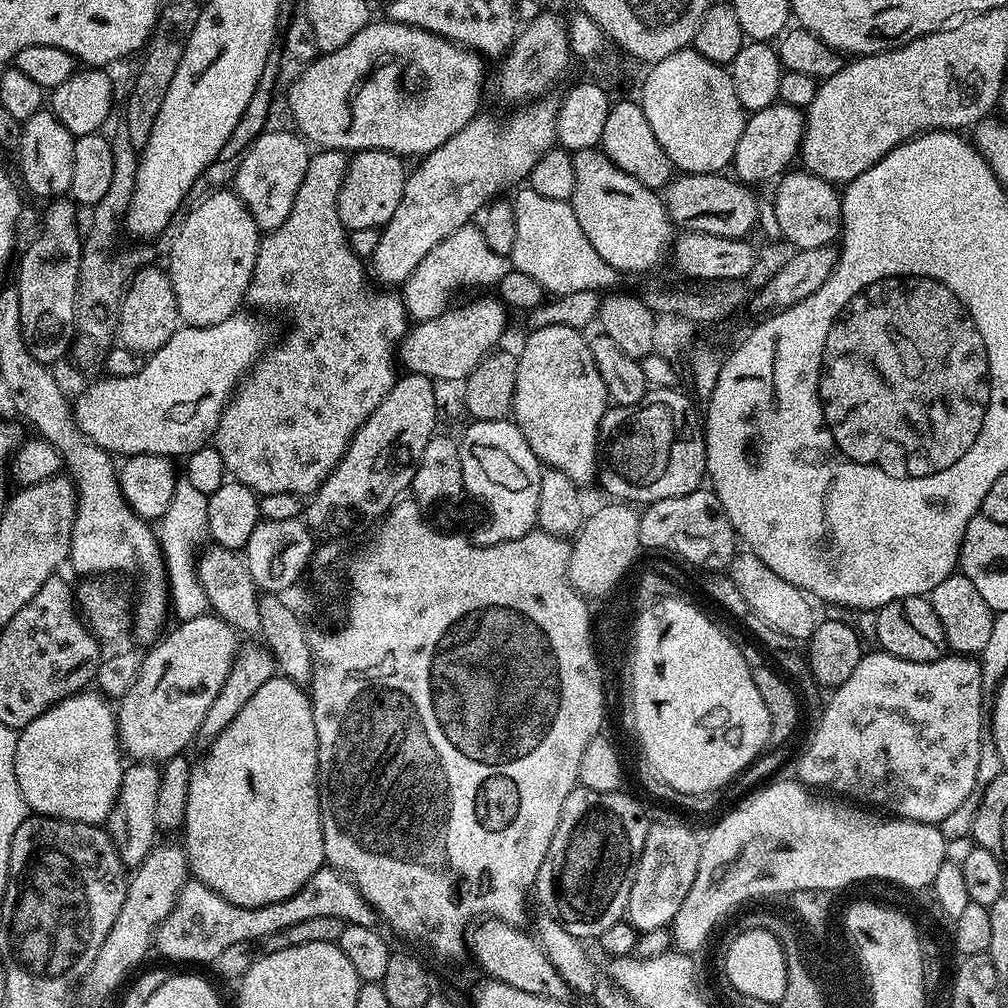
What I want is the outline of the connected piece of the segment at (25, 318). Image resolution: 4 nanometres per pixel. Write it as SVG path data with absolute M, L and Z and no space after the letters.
M56 198L44 212L44 229L40 232L40 240L36 240L24 253L19 253L20 273L14 280L18 290L18 302L22 310L22 334L30 354L38 358L38 362L52 366L55 360L69 355L74 339L76 323L76 287L80 273L80 254L82 251L82 228L76 225L77 205L68 198Z

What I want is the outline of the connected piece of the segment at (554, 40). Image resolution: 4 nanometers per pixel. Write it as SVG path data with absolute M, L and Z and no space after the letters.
M540 10L540 13L521 27L516 41L504 53L500 64L500 92L508 100L527 102L543 97L560 79L568 68L568 60L573 59L568 25L565 17L556 10Z

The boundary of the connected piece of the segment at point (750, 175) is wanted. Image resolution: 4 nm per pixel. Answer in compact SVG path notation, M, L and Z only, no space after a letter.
M779 102L772 103L764 109L753 111L745 119L742 138L738 138L738 146L734 150L731 167L736 168L736 172L734 171L735 179L739 180L741 184L756 186L759 180L773 179L772 181L775 181L781 174L789 171L791 164L788 163L791 160L795 161L800 155L800 143L804 137L805 119L805 113L801 109Z

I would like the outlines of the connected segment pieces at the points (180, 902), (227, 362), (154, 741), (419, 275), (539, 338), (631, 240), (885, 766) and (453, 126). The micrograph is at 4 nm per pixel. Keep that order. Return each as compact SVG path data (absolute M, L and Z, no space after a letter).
M320 868L298 890L298 894L290 894L282 902L274 902L270 906L258 906L247 908L246 906L234 906L222 894L210 890L203 882L195 878L189 878L176 899L174 910L154 933L155 951L169 956L172 960L193 960L196 964L214 962L222 950L234 946L234 942L259 942L265 936L278 934L290 926L296 926L298 922L304 922L309 918L338 918L348 924L357 924L367 928L376 928L378 917L376 909L369 906L366 898L343 872L329 868Z
M237 314L205 328L180 326L168 342L144 361L142 370L130 378L105 375L74 400L76 425L92 443L120 458L166 456L187 458L215 437L224 407L236 385L265 351L264 324L256 316Z
M218 615L181 620L175 626L173 632L165 631L149 647L153 648L143 653L134 686L120 697L115 709L120 747L136 762L169 760L197 739L202 718L218 698L238 651L237 629Z
M469 222L454 230L450 238L438 242L438 246L434 246L434 250L430 250L430 254L426 254L426 258L422 258L418 266L414 266L414 274L410 274L410 278L402 285L404 305L413 321L438 318L443 312L448 311L453 303L452 295L459 288L470 284L499 285L500 280L509 271L509 257L494 254L494 250L486 246L482 230L475 223Z
M542 326L532 328L524 340L524 349L518 352L518 378L514 382L511 419L522 430L530 450L540 459L541 465L557 468L575 484L587 486L598 476L598 437L604 413L610 407L602 374L594 366L588 349L588 340L570 326Z
M599 147L587 148L575 153L574 162L574 194L571 205L582 231L590 240L590 245L621 274L627 272L648 272L656 268L669 255L674 243L674 225L668 218L668 210L664 201L653 189L647 188L638 178L630 178Z
M875 650L869 654L861 655L858 666L854 666L854 674L842 682L829 696L828 705L824 708L824 713L820 716L820 721L816 724L816 729L812 732L812 741L804 748L804 753L800 756L800 761L796 764L795 779L812 790L824 790L829 788L829 793L840 798L847 798L860 806L867 806L872 810L883 810L893 817L901 820L913 820L923 824L940 825L942 818L949 814L954 814L966 798L970 798L977 791L976 775L978 774L978 754L980 753L980 699L985 695L982 690L982 678L980 677L979 659L971 656L959 654L946 654L934 662L910 662L906 658L891 656L883 650Z
M376 18L358 30L346 46L325 52L299 69L300 77L288 88L288 112L296 123L295 131L321 149L334 148L348 154L382 150L401 158L423 158L458 134L481 111L483 63L480 53L453 40L409 24Z

